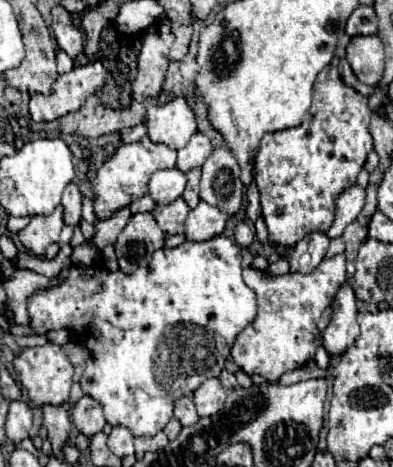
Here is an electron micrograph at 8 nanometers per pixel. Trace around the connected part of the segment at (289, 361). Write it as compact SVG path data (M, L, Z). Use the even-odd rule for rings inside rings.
M335 255L323 259L313 273L287 273L279 277L269 277L263 271L253 267L243 269L243 281L257 295L257 315L243 333L235 339L231 347L233 363L243 369L247 375L261 375L267 381L279 381L285 371L299 369L315 357L317 347L321 345L321 335L317 321L325 307L331 303L335 289L345 283L345 255Z

